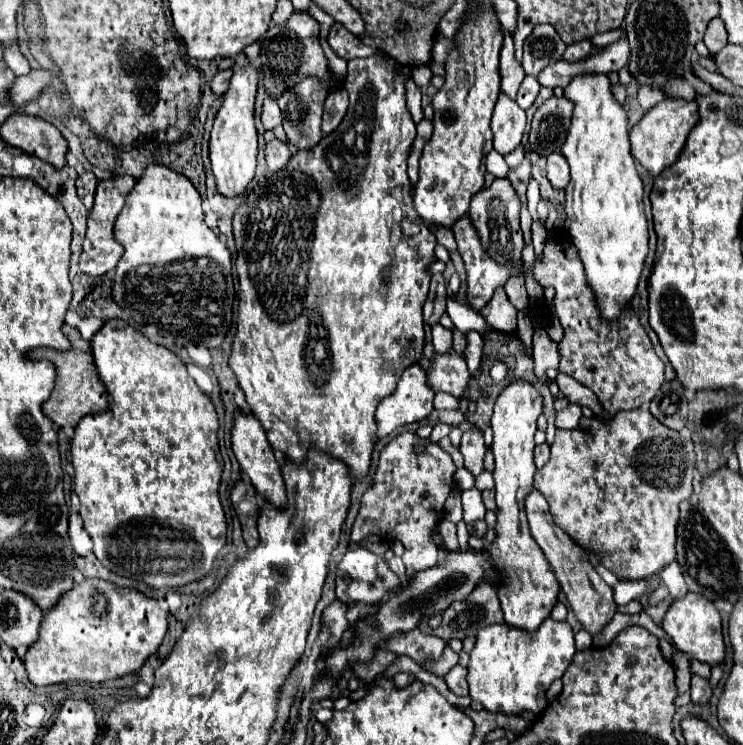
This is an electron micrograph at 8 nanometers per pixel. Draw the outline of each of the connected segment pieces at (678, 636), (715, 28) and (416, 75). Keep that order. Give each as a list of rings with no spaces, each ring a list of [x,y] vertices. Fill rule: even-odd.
[[[688,592],[686,596],[674,600],[670,604],[664,620],[662,620],[662,630],[690,658],[698,658],[698,660],[708,662],[708,664],[720,664],[724,660],[724,656],[726,656],[726,646],[724,646],[724,638],[722,638],[720,612],[704,596]]]
[[[714,18],[710,24],[708,24],[708,30],[704,34],[704,44],[706,48],[710,50],[712,56],[716,56],[724,46],[726,46],[726,28],[722,24],[722,18]]]
[[[416,66],[412,68],[412,80],[422,88],[422,86],[428,86],[430,80],[432,80],[432,70],[428,66]]]

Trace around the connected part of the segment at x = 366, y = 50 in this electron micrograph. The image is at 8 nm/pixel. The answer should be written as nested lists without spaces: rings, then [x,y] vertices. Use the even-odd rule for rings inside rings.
[[[334,24],[330,28],[328,34],[328,44],[332,46],[332,50],[344,58],[344,60],[352,60],[352,58],[366,58],[372,56],[376,50],[362,44],[362,40],[358,36],[354,36],[352,32],[348,32],[342,24]]]

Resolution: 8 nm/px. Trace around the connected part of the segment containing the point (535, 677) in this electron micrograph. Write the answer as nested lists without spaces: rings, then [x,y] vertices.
[[[546,618],[534,636],[518,632],[518,628],[506,628],[506,624],[484,628],[476,634],[476,644],[470,652],[468,684],[472,700],[482,702],[488,712],[520,714],[522,710],[530,710],[538,714],[548,704],[544,696],[548,686],[556,678],[562,678],[574,652],[574,632],[568,622]]]

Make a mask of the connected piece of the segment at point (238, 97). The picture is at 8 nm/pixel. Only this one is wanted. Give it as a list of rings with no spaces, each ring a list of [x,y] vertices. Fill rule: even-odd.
[[[238,54],[230,70],[232,70],[230,86],[222,96],[222,106],[214,118],[214,126],[210,132],[212,172],[216,176],[218,192],[226,198],[234,198],[248,188],[248,184],[254,178],[256,152],[258,152],[258,134],[256,134],[256,124],[254,124],[254,100],[256,100],[260,70],[248,62],[246,54]]]

